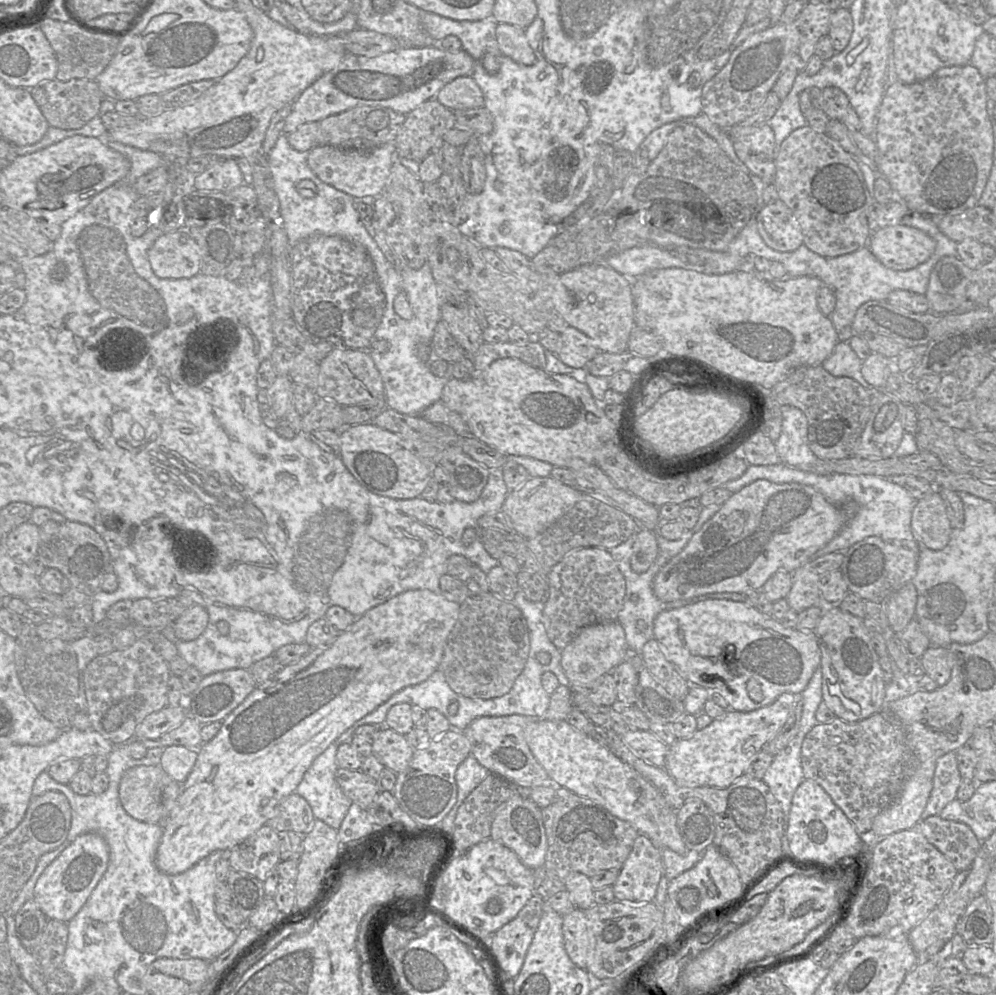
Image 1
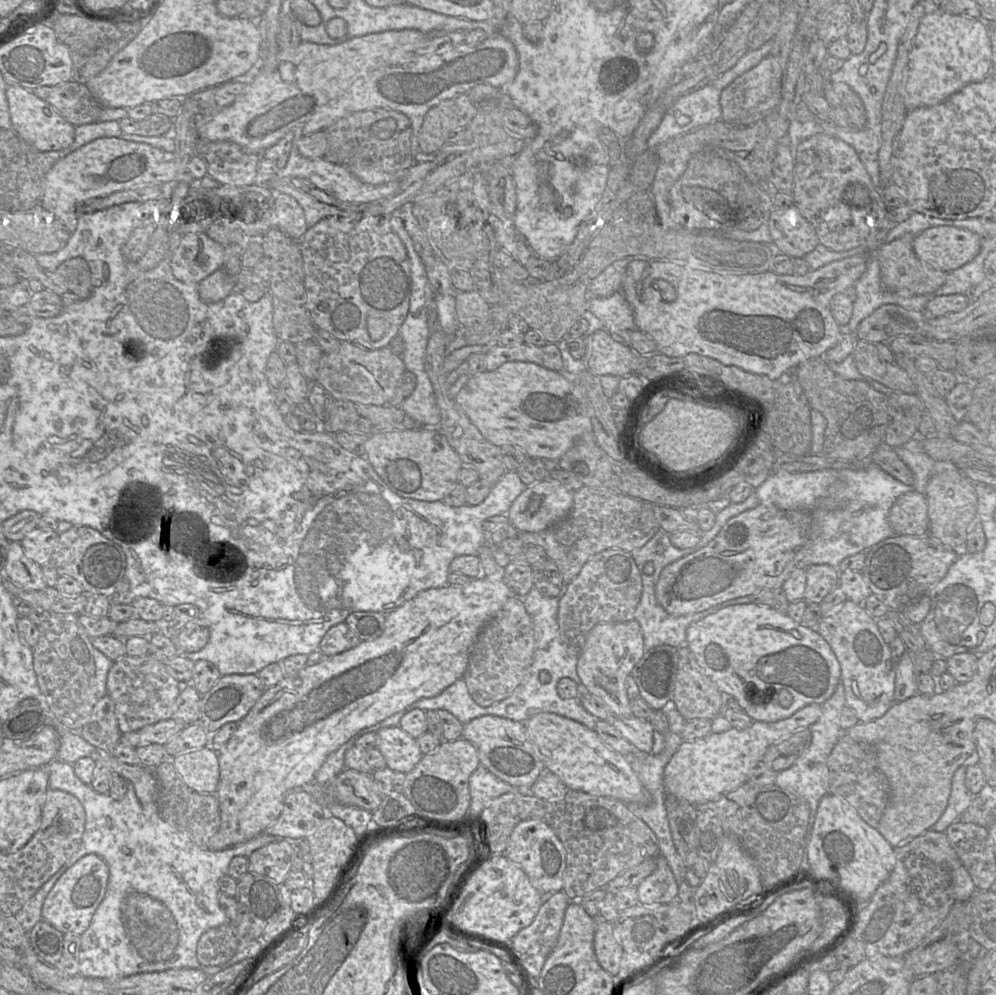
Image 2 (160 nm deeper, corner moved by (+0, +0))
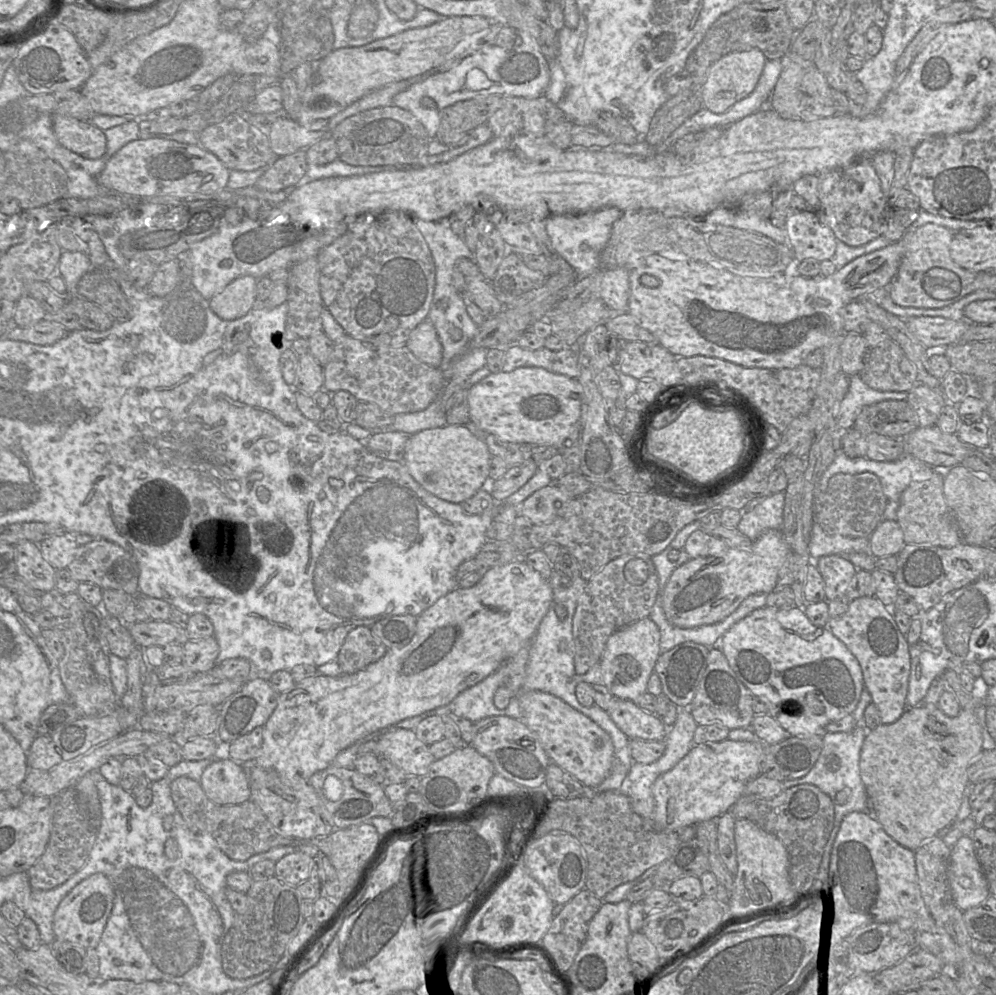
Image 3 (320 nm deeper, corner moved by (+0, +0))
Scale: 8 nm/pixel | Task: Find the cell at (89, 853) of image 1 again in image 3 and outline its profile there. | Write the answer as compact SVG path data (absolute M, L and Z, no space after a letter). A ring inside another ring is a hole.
M95 873L78 883L62 899L54 913L53 930L56 938L84 948L96 948L110 917L114 896L110 880L102 873Z

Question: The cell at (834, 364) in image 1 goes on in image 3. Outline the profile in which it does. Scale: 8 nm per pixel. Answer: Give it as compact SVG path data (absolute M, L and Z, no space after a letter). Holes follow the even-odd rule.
M859 374L851 375L848 391L839 406L837 423L841 430L848 430L853 427L856 417L864 407L884 400L906 401L906 399L906 392L874 390L861 379Z

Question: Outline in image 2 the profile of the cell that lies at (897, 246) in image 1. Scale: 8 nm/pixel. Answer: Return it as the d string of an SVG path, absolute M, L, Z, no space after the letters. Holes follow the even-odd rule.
M935 226L916 235L916 256L933 269L949 272L970 262L980 251L979 234L954 226Z

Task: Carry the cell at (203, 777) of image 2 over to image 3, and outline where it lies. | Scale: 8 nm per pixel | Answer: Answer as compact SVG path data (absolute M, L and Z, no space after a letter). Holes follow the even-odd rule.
M231 758L213 759L199 781L206 796L219 805L239 804L250 800L248 774Z

